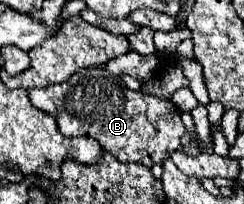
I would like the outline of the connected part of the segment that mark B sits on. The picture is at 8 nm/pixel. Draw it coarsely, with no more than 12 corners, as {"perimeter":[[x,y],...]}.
{"perimeter":[[102,66],[28,98],[62,136],[152,168],[186,132]]}

